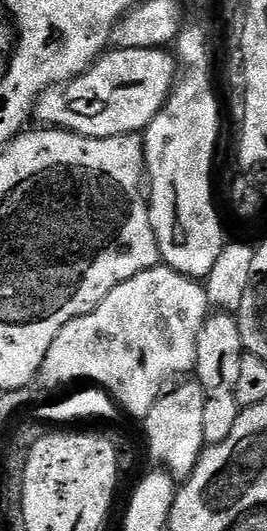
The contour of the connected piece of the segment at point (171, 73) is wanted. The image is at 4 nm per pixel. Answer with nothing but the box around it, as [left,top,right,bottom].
[35,49,178,139]

